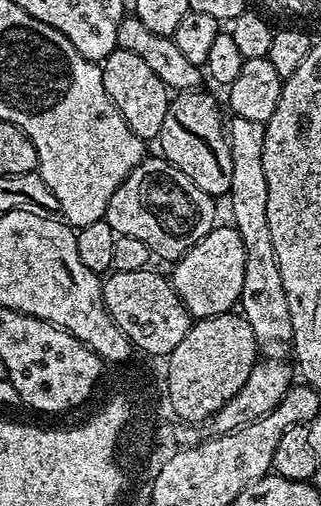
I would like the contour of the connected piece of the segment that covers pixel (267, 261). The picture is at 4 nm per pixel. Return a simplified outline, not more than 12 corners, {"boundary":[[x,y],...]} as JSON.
{"boundary":[[231,115],[228,193],[246,251],[240,312],[259,349],[293,345],[268,230],[266,125]]}

